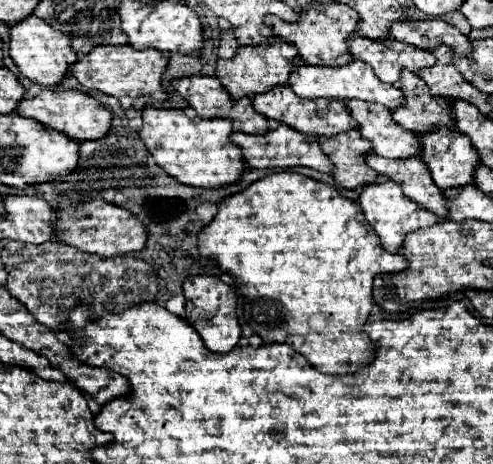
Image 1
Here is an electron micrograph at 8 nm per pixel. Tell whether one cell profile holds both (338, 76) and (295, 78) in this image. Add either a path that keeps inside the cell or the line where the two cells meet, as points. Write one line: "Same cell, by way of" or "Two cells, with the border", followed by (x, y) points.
Same cell, by way of (311, 87)

